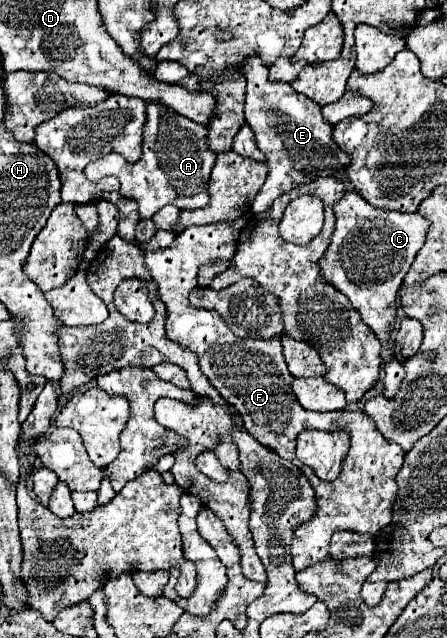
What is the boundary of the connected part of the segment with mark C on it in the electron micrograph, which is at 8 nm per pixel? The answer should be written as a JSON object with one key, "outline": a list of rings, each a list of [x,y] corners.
{"outline":[[[344,193],[334,205],[336,227],[332,231],[330,245],[320,259],[320,269],[326,281],[342,291],[352,307],[360,313],[362,321],[372,329],[382,345],[390,345],[392,355],[400,361],[404,359],[396,343],[392,341],[392,329],[396,319],[396,293],[408,273],[416,253],[426,241],[430,221],[420,213],[398,213],[382,211],[372,207],[360,197],[360,193]]]}

